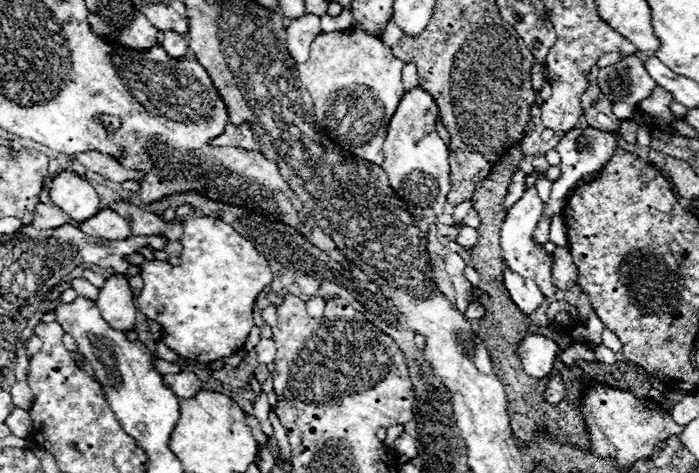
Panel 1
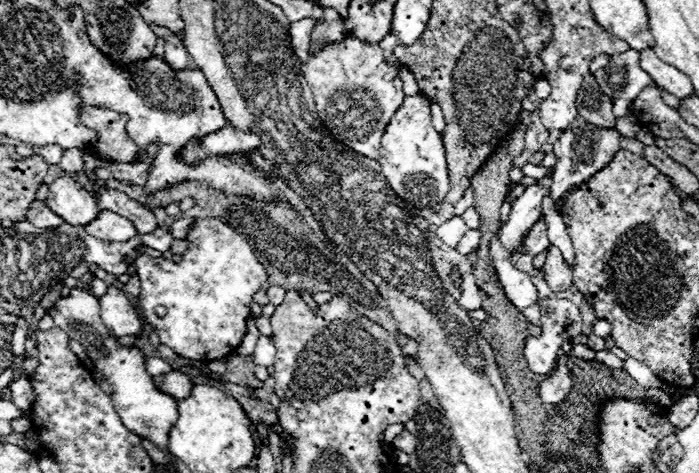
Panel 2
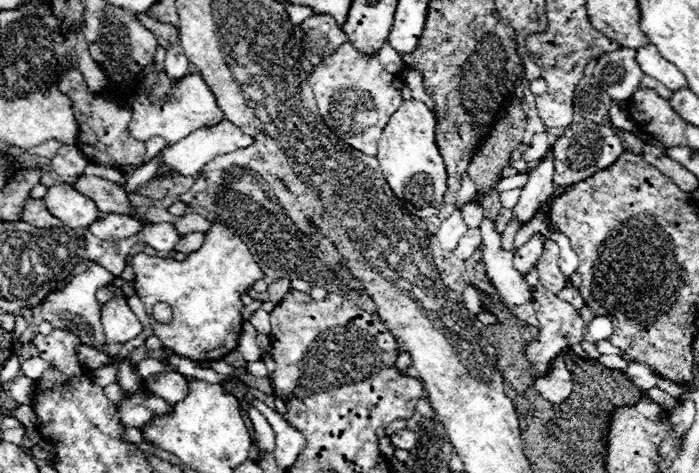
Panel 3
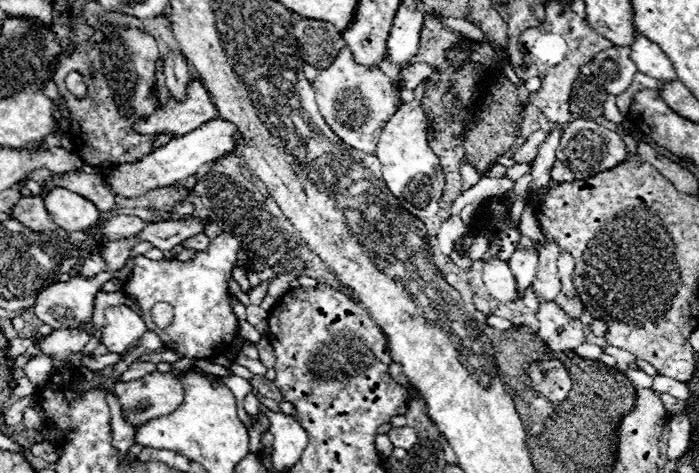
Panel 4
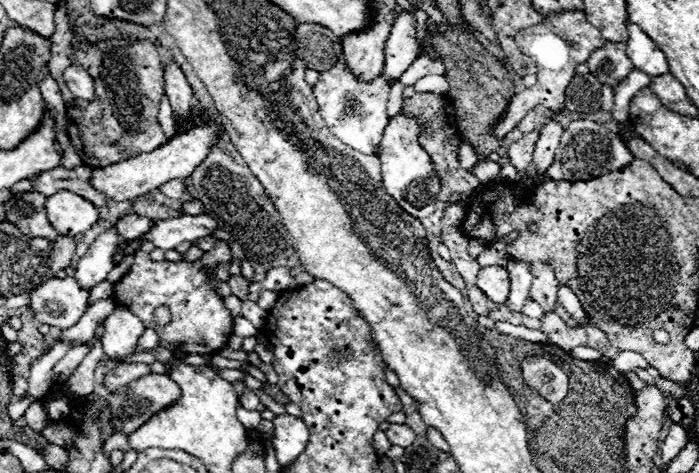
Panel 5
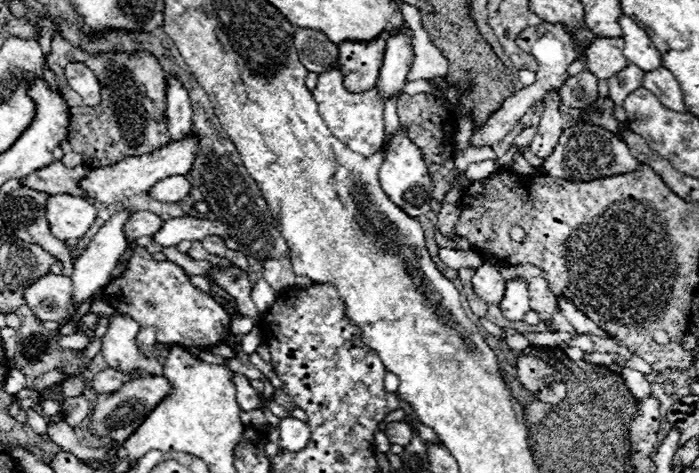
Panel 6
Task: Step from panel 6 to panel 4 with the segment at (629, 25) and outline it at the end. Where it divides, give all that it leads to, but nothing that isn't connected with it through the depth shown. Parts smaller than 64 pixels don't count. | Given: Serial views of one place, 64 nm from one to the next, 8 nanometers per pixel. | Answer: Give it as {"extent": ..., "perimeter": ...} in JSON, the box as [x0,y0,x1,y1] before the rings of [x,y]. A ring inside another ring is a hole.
{"extent":[630,30,678,82],"perimeter":[[[634,30],[634,44],[630,48],[632,48],[632,62],[636,62],[640,72],[644,72],[644,74],[648,74],[660,82],[678,80],[678,76],[672,68],[672,62],[642,32]]]}

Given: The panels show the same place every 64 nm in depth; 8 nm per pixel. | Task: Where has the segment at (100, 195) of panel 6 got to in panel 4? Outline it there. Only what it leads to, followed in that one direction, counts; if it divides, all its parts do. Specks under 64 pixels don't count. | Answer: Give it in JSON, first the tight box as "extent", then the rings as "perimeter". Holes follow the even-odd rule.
{"extent":[102,120,242,198],"perimeter":[[[226,120],[206,122],[204,126],[198,126],[196,130],[188,132],[184,136],[172,138],[168,144],[164,144],[164,146],[156,148],[152,154],[140,158],[140,162],[110,168],[108,174],[104,174],[102,178],[104,178],[104,182],[108,182],[108,186],[112,186],[112,190],[116,190],[116,196],[120,196],[120,198],[136,198],[136,196],[146,194],[148,190],[170,186],[174,182],[186,180],[188,176],[194,176],[200,166],[204,166],[206,162],[218,158],[226,150],[234,148],[236,138],[242,140],[234,124],[230,124]]]}

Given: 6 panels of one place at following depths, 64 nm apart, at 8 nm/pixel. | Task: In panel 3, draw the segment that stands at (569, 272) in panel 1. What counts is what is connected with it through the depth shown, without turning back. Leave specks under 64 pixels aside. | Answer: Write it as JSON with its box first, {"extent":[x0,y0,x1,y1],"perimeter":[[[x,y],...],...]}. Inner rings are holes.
{"extent":[538,238,566,294],"perimeter":[[[546,238],[544,250],[538,260],[538,282],[550,294],[558,294],[562,288],[566,288],[564,276],[558,270],[558,256],[560,256],[560,246]]]}

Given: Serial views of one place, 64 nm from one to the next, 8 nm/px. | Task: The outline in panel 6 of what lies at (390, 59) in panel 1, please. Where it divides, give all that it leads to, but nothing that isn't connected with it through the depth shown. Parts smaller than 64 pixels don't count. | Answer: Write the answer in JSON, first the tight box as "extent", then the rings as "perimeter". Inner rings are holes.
{"extent":[314,68,384,156],"perimeter":[[[338,68],[324,72],[318,76],[318,84],[314,88],[314,100],[318,102],[318,112],[324,118],[330,132],[340,138],[350,150],[370,156],[378,150],[382,150],[384,144],[384,102],[380,100],[376,88],[364,92],[364,94],[350,94],[342,86],[342,74]]]}

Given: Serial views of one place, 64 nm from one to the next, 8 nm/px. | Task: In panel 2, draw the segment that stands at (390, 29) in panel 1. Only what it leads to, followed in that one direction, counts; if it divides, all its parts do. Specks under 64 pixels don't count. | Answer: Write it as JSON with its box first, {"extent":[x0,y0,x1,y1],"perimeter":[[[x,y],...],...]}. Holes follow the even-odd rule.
{"extent":[380,32,402,66],"perimeter":[[[390,32],[382,42],[380,42],[380,48],[384,50],[384,58],[388,58],[388,62],[396,64],[396,66],[402,66],[402,62],[398,62],[398,58],[394,56],[394,46],[396,46],[396,36]]]}

